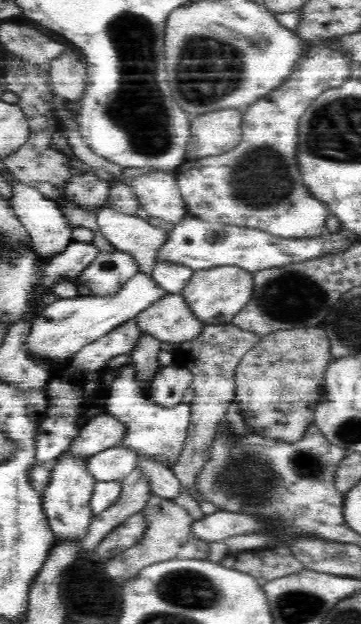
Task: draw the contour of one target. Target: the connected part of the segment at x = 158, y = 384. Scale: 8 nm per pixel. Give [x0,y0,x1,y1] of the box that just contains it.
[152,362,192,408]

